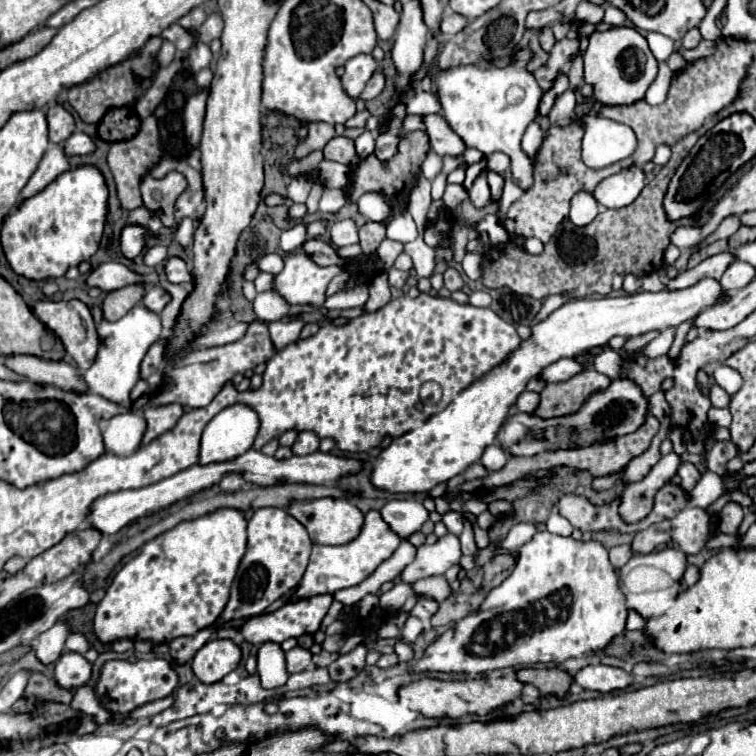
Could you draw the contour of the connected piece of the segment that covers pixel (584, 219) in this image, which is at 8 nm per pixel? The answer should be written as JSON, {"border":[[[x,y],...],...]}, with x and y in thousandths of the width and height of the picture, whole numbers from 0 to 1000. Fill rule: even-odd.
{"border":[[[766,253],[758,263],[755,263],[755,292],[763,298],[763,300],[771,300],[776,295],[782,295],[790,282],[792,282],[792,269],[790,263],[784,263],[784,255],[782,253]]]}

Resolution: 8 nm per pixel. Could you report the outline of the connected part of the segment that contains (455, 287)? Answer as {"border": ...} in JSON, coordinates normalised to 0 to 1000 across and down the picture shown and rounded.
{"border":[[[591,353],[589,361],[586,361],[586,366],[589,366],[589,380],[591,380],[594,385],[610,385],[612,377],[615,377],[610,361],[607,361],[604,356],[599,356],[599,353]]]}

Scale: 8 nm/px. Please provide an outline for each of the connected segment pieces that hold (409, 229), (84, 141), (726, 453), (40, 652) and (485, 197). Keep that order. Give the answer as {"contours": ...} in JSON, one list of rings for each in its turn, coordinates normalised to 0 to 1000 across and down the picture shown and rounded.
{"contours":[[[[537,276],[520,283],[519,292],[512,298],[512,313],[530,321],[541,321],[552,313],[552,300]]],[[[99,173],[89,187],[86,187],[86,202],[94,208],[94,205],[115,205],[115,202],[123,202],[128,194],[123,189],[123,184],[115,179],[115,176],[107,176],[107,173]]],[[[948,583],[935,599],[935,618],[948,628],[962,628],[962,612],[975,602],[975,591],[967,583]]],[[[81,816],[75,819],[75,824],[52,840],[52,856],[49,856],[49,869],[65,880],[70,874],[78,872],[78,866],[83,864],[86,858],[86,848],[89,848],[89,840],[91,840],[91,827],[89,821]]],[[[639,226],[639,229],[626,239],[620,263],[623,263],[623,269],[626,269],[628,274],[642,274],[642,271],[649,269],[649,255],[647,255],[647,242],[644,242],[644,226]]]]}

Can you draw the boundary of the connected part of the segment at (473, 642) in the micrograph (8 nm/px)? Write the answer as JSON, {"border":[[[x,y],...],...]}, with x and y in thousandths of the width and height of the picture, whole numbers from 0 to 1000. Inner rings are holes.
{"border":[[[710,702],[705,713],[684,729],[679,758],[642,790],[631,808],[604,821],[602,829],[591,832],[573,853],[567,853],[549,885],[634,893],[665,882],[726,874],[742,877],[753,869],[771,869],[782,861],[800,858],[816,840],[821,840],[821,835],[827,835],[829,811],[816,753],[806,742],[806,729],[792,716],[761,716],[758,710]]]}

